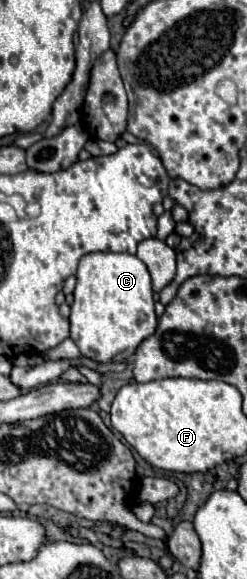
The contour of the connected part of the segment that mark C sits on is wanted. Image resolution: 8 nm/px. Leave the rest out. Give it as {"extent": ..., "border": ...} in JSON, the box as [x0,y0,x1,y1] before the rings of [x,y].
{"extent":[71,252,157,364],"border":[[[95,252],[79,262],[75,302],[71,306],[71,338],[81,354],[99,364],[127,362],[139,344],[155,334],[157,316],[147,266],[133,254]]]}

